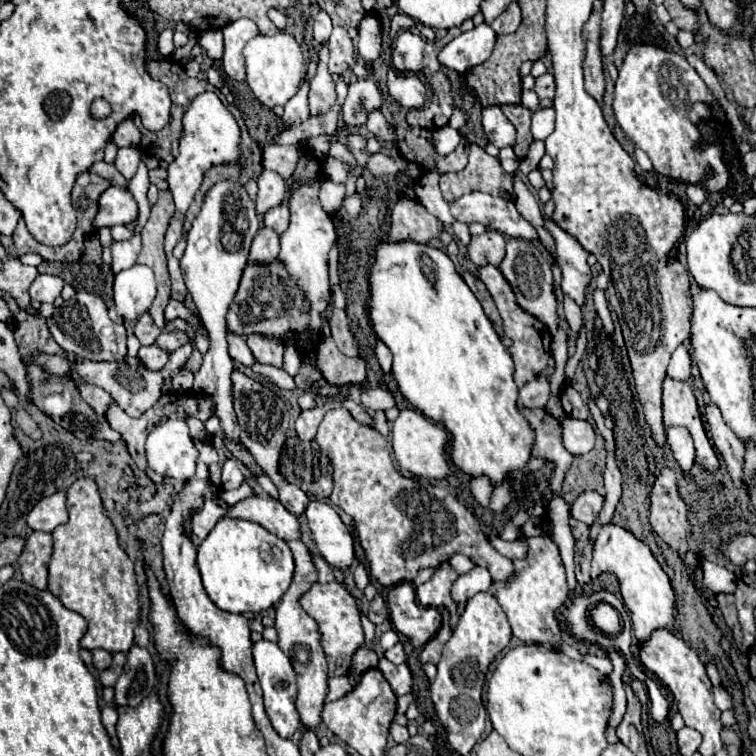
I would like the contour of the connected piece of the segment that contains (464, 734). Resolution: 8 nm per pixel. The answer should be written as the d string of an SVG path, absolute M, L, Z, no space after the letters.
M480 592L468 600L458 626L444 646L442 658L438 662L438 674L430 682L430 698L448 734L448 742L460 754L468 754L484 732L486 710L482 706L482 686L492 660L508 646L510 638L512 630L504 616L504 610L498 606L492 594Z

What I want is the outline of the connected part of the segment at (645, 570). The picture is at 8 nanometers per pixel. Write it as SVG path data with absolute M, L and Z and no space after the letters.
M608 524L600 528L596 546L594 546L594 558L592 558L592 578L598 578L602 572L616 574L620 582L620 592L626 608L632 612L632 628L638 642L648 640L654 630L660 628L672 628L678 612L676 612L676 598L672 584L666 576L666 572L660 568L656 558L652 556L650 548L634 538L628 530Z

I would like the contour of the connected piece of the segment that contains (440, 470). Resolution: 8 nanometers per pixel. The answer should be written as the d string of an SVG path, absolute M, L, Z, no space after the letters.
M406 408L400 412L400 416L392 424L392 448L398 460L398 466L402 470L408 470L414 476L424 476L424 478L446 478L450 474L448 468L448 432L440 426L428 420L422 412L414 408Z

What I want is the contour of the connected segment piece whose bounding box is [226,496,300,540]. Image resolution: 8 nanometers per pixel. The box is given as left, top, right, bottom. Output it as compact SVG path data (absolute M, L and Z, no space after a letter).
M250 496L228 508L228 518L242 518L264 526L282 540L300 538L300 522L278 500L268 496Z

